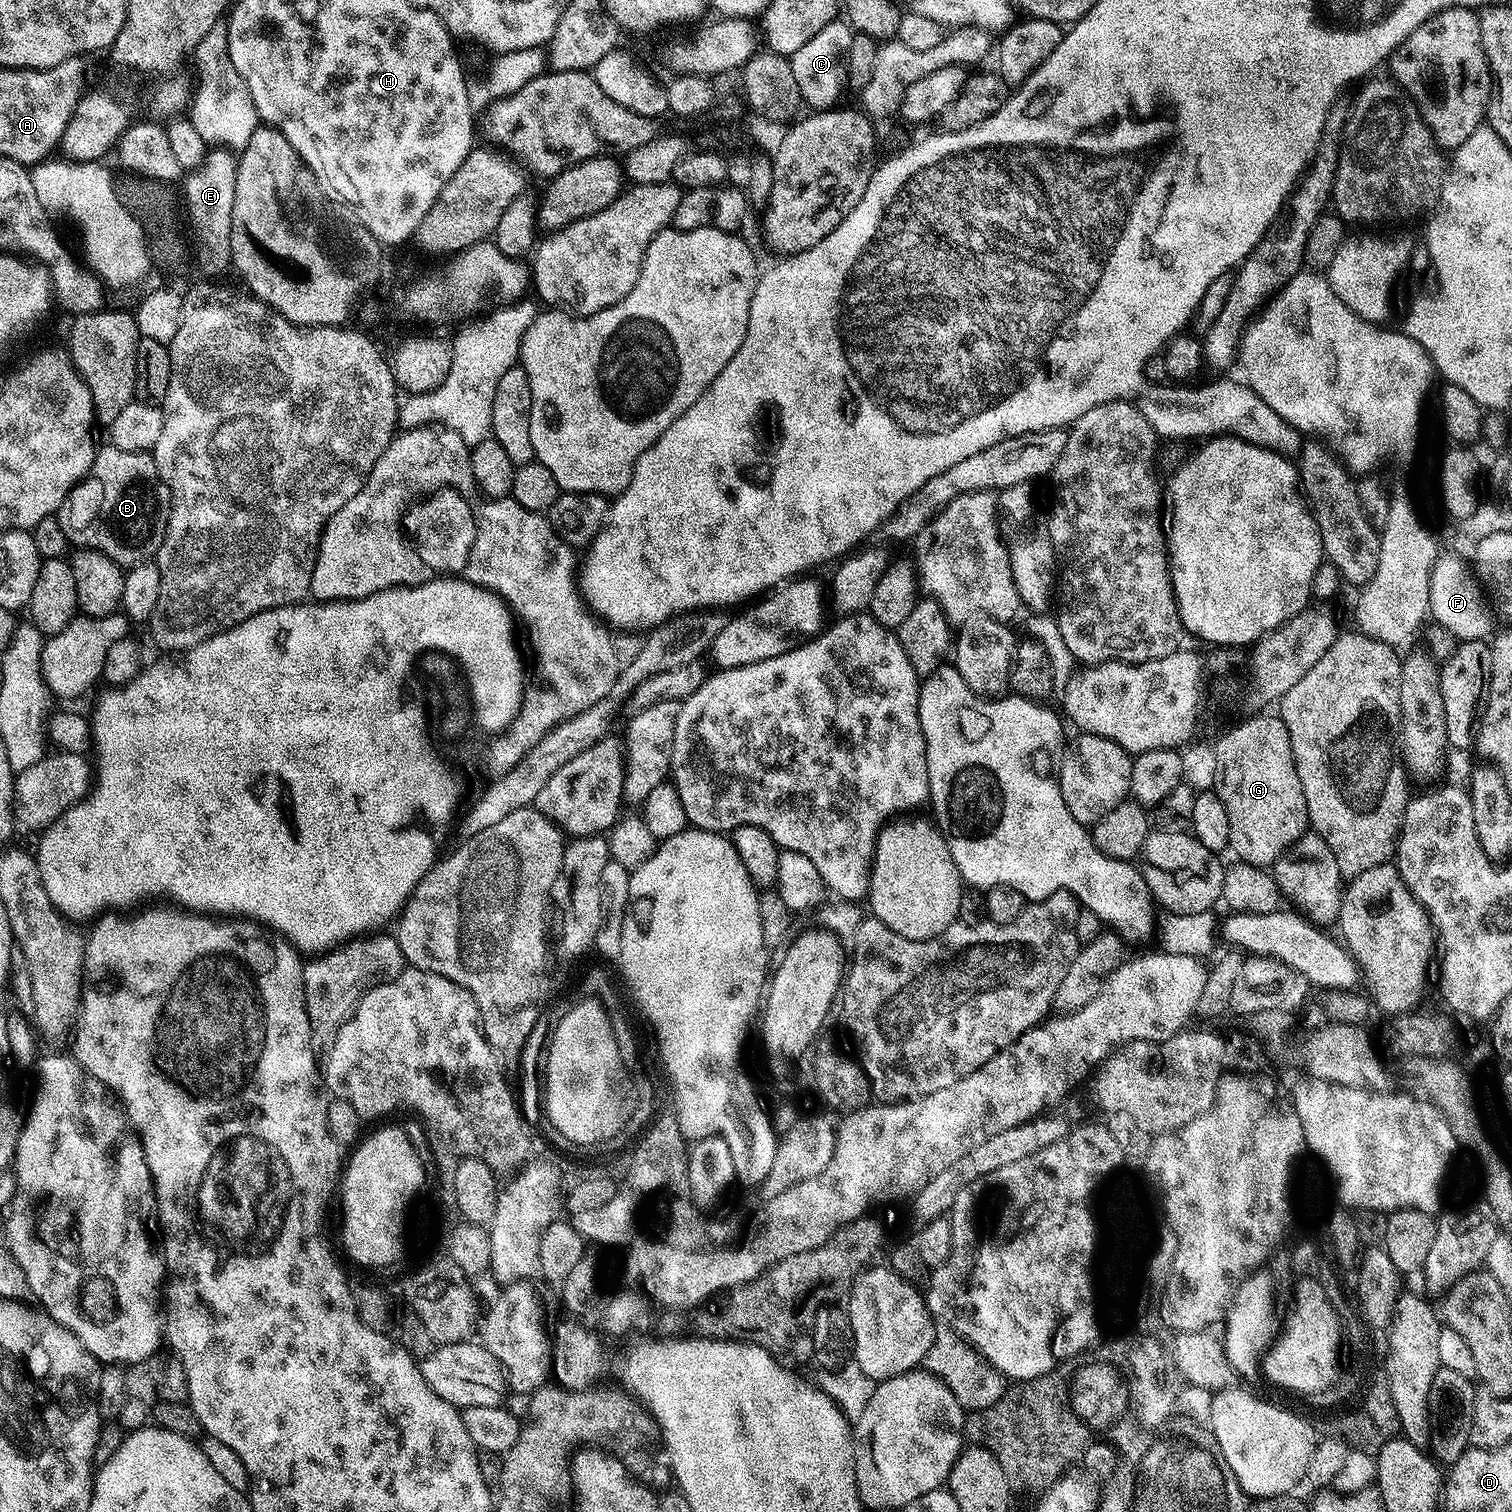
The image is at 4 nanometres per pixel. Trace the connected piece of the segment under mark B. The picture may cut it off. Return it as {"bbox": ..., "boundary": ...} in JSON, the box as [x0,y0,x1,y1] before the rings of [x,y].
{"bbox":[58,446,172,570],"boundary":[[[105,446],[97,451],[87,476],[72,487],[62,502],[58,519],[69,545],[93,548],[127,570],[155,557],[162,546],[171,509],[172,492],[160,477],[152,452]]]}

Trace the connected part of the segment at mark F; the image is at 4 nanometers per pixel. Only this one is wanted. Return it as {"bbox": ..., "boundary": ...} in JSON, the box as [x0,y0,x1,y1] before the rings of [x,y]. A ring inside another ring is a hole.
{"bbox":[1431,554,1494,642],"boundary":[[[1453,554],[1445,555],[1441,555],[1432,568],[1431,619],[1450,630],[1460,642],[1491,637],[1494,632],[1494,629],[1492,630],[1493,609],[1486,599],[1485,589],[1474,575],[1469,561],[1461,560]]]}

